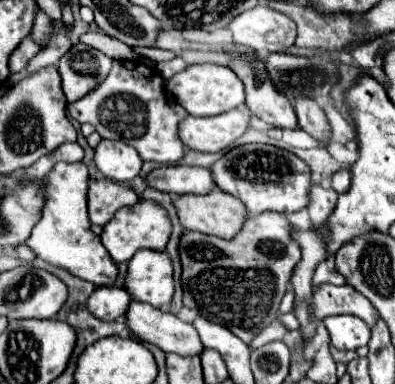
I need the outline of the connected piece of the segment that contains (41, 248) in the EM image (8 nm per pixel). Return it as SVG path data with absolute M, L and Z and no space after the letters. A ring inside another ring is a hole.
M58 162L44 176L44 206L42 218L32 230L32 236L26 240L30 250L60 268L76 274L82 280L88 280L96 286L112 286L118 280L118 266L112 264L108 250L102 246L100 236L90 230L90 218L86 212L86 192L88 192L88 168L84 162L68 164Z

